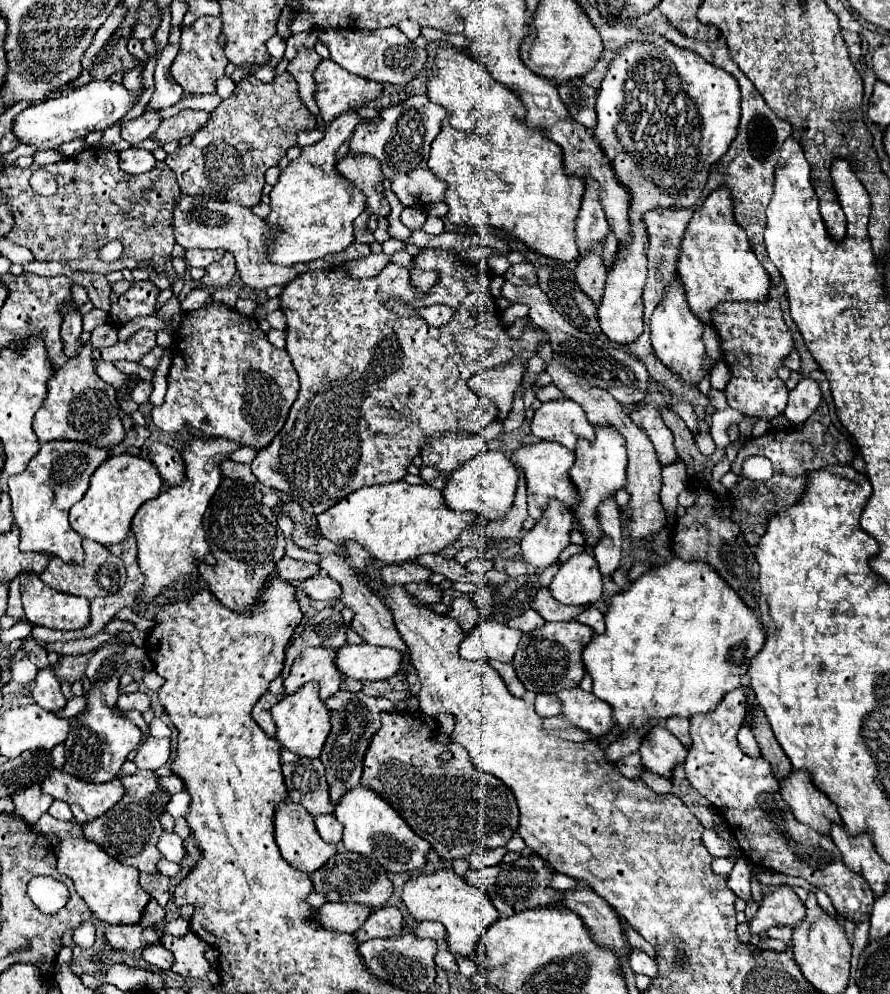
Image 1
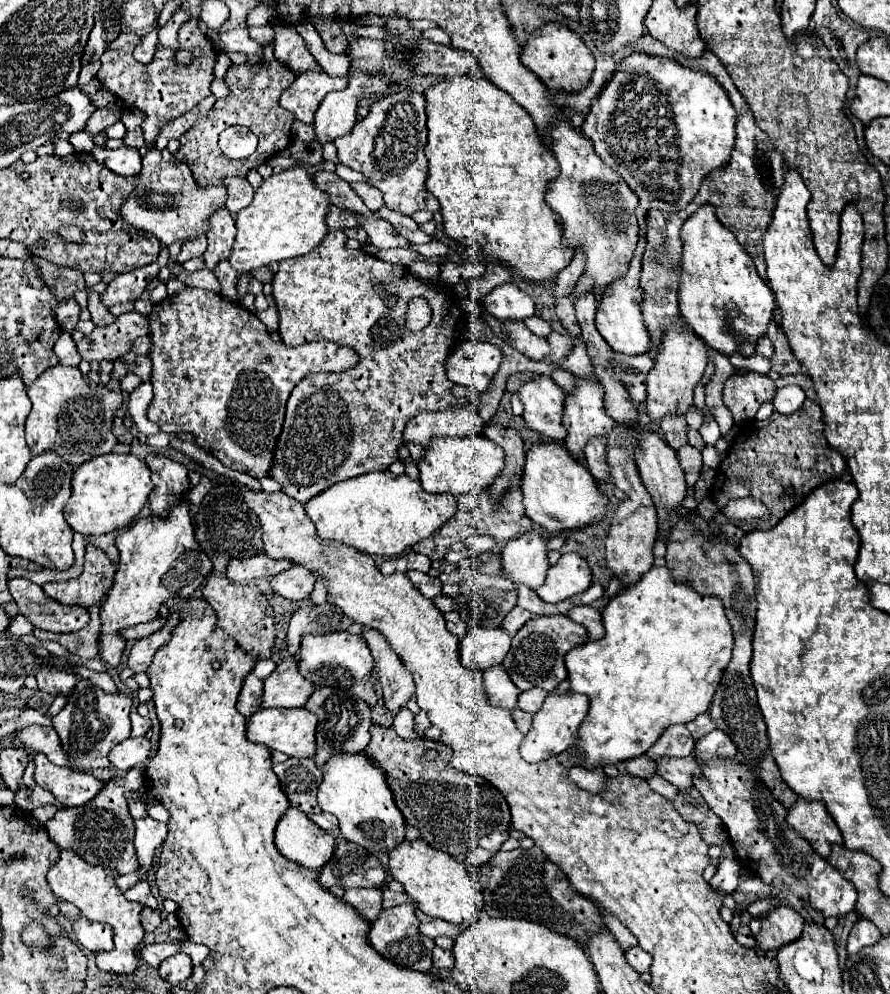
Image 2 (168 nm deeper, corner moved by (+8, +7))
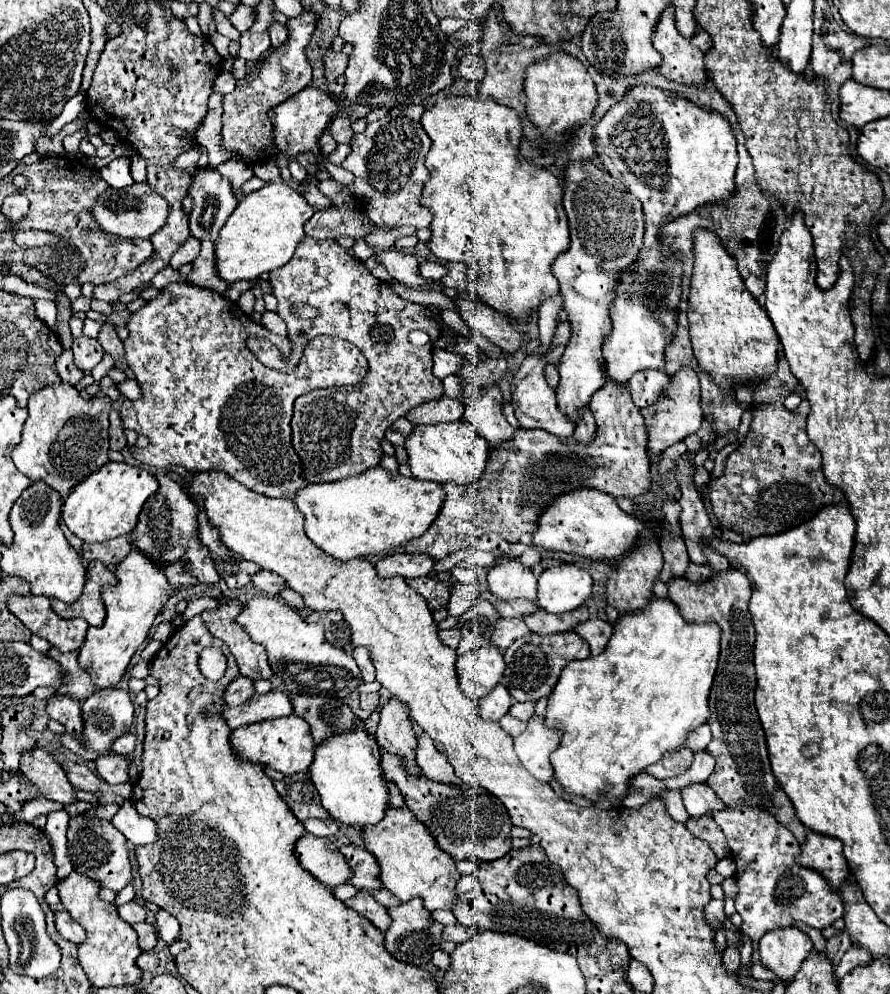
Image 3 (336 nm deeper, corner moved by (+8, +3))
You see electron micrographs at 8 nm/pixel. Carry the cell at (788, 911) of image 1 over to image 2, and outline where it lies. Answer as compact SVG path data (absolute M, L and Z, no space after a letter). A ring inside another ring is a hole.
M789 905L775 907L769 915L761 919L761 931L755 935L755 941L763 951L779 949L781 945L795 941L803 931L803 917Z

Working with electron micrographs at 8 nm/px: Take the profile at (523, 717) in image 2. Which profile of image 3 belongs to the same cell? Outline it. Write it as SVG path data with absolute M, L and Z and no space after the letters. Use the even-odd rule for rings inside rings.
M505 715L499 723L503 725L503 731L509 733L511 737L517 737L517 735L519 735L521 731L525 731L525 727L527 727L527 723L523 723L523 721L519 721L519 719L511 717L511 715Z

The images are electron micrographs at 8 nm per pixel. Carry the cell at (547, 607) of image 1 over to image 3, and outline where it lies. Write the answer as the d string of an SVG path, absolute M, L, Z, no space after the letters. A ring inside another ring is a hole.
M581 605L581 607L567 611L567 613L561 613L561 615L551 615L551 613L539 609L533 615L525 615L523 619L525 619L531 633L551 635L551 633L573 631L581 621L589 619L589 613L587 613L587 607Z

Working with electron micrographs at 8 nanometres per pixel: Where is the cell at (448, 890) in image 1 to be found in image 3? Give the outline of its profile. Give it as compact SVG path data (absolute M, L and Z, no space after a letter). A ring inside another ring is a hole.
M391 807L385 811L385 817L371 827L359 831L363 847L375 855L381 867L381 881L387 891L391 891L401 901L411 901L413 897L421 897L425 901L425 909L437 911L445 909L449 903L455 903L455 885L461 879L455 869L455 859L441 851L421 821L413 817L407 807Z

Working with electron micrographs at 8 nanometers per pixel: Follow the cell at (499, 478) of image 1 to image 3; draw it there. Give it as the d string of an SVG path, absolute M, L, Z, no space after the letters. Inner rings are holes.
M467 421L441 423L441 425L417 425L411 435L405 439L405 449L409 455L409 467L413 477L423 481L453 481L457 485L471 483L479 479L485 471L485 463L489 457L489 443L469 425Z

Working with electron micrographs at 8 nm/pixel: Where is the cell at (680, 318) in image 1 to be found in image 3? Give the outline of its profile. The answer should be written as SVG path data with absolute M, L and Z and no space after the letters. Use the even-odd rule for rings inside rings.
M679 369L675 377L671 377L671 387L667 389L665 397L661 397L657 403L641 411L647 427L647 453L649 457L657 457L667 447L671 447L677 441L683 441L687 435L699 431L703 423L703 411L699 405L699 377L693 369Z

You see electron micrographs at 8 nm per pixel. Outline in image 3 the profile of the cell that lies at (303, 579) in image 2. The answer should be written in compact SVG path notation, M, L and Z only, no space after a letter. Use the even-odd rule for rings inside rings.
M261 569L259 573L253 575L251 585L255 585L265 595L279 595L279 591L285 587L285 581L277 573L269 573Z

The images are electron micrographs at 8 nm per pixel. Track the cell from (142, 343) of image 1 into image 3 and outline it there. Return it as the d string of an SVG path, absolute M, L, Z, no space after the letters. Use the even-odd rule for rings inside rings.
M85 335L73 339L71 351L75 355L75 365L83 371L91 371L103 357L103 347L99 345L99 341L85 337Z

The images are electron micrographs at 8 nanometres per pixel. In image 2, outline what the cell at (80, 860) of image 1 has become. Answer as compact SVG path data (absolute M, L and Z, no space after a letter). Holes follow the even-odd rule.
M61 849L59 861L47 873L49 887L53 889L53 893L59 899L75 903L79 907L81 915L91 919L91 921L105 921L105 923L113 925L115 947L111 951L97 953L97 967L103 971L109 971L109 973L129 975L137 967L135 953L139 951L143 935L145 935L145 931L141 927L141 911L143 909L135 901L129 901L123 895L123 891L119 891L115 879L117 879L117 871L89 865L87 861L77 857L77 853L71 853L71 849Z

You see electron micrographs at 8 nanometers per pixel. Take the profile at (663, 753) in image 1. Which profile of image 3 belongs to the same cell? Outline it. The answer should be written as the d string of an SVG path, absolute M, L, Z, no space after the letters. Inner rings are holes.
M697 783L681 789L681 797L691 817L703 817L703 815L711 815L713 811L725 809L725 803L705 783Z

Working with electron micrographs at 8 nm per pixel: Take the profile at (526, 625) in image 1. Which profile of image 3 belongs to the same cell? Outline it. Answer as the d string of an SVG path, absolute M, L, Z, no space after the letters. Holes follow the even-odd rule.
M517 617L515 619L499 619L495 625L495 631L491 635L491 643L497 649L505 651L517 637L527 635L527 633L529 633L529 629L523 619L517 619Z

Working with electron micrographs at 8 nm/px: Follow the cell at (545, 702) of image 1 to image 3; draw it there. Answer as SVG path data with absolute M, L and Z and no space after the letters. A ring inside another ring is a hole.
M513 703L509 709L509 715L517 717L521 721L529 721L533 711L535 711L535 703Z

